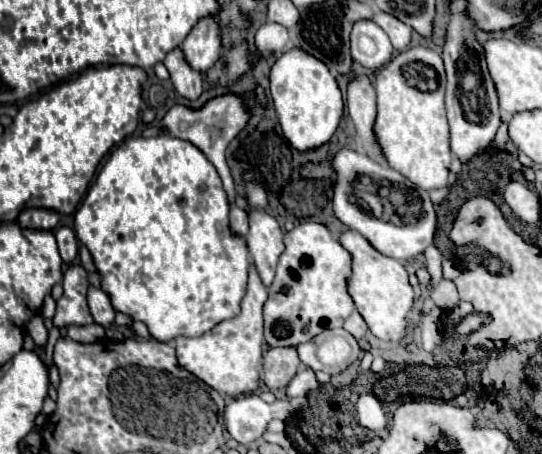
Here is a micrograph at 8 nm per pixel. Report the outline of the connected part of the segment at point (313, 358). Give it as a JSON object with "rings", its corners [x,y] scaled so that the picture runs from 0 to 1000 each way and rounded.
{"rings":[[[577,747],[577,751],[570,751],[570,756],[559,756],[559,760],[552,760],[548,764],[548,778],[552,778],[552,791],[566,804],[566,808],[574,808],[574,813],[596,813],[600,804],[585,791],[585,747]]]}

